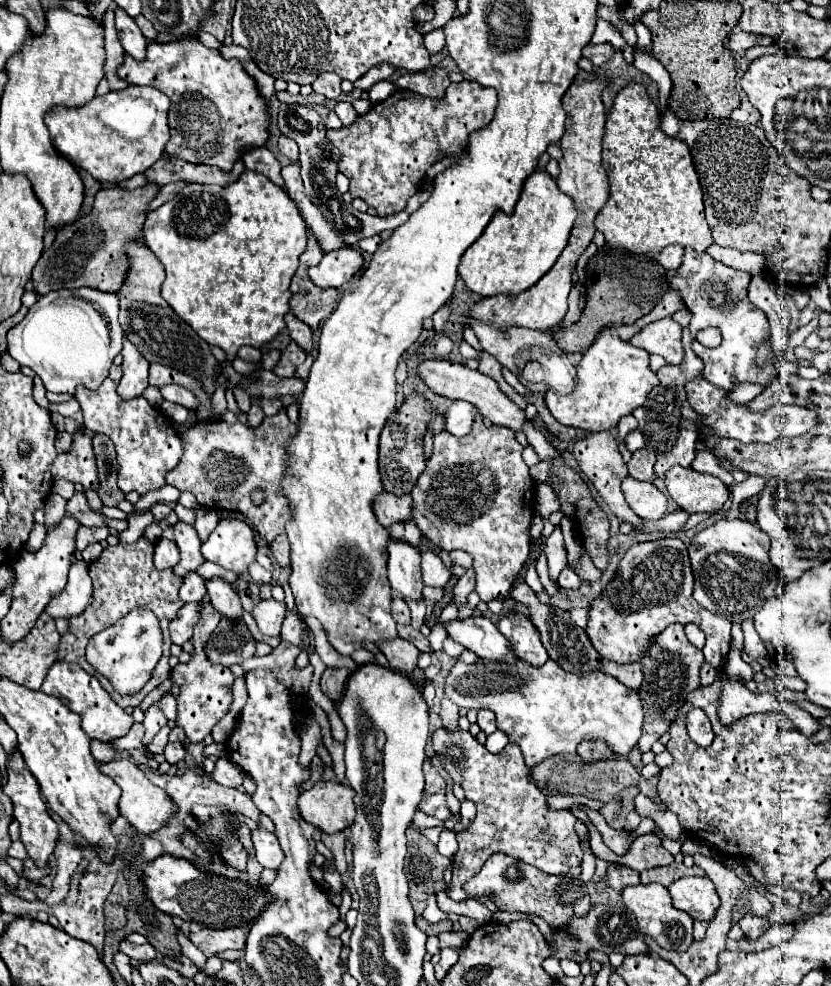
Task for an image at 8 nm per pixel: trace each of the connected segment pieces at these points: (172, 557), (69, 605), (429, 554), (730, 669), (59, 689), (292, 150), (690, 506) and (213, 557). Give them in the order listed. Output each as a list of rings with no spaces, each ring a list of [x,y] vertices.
[[[158,538],[158,542],[154,544],[154,566],[158,570],[164,570],[164,568],[174,568],[180,560],[180,552],[178,552],[178,546],[174,540],[170,538]]]
[[[78,560],[70,566],[68,584],[60,594],[56,594],[48,606],[46,614],[52,618],[72,618],[88,608],[92,600],[92,580],[88,576],[88,564],[84,560]]]
[[[424,550],[422,552],[422,580],[426,586],[438,586],[444,588],[450,580],[450,570],[444,566],[444,562],[440,560],[438,554],[434,554],[432,550]]]
[[[732,648],[728,658],[726,658],[726,676],[734,678],[734,676],[742,676],[742,678],[752,678],[752,668],[740,658],[740,650]]]
[[[58,660],[58,662],[50,668],[50,672],[48,672],[48,676],[46,676],[44,684],[42,684],[42,692],[48,694],[48,696],[62,698],[62,700],[66,702],[66,706],[68,706],[70,710],[74,710],[74,712],[82,718],[82,730],[84,730],[86,736],[92,738],[92,740],[112,742],[112,740],[116,740],[116,738],[120,738],[120,736],[126,736],[128,730],[130,730],[132,724],[134,724],[132,716],[128,716],[128,714],[110,698],[110,694],[100,686],[98,678],[92,676],[92,674],[88,674],[88,672],[84,672],[78,664],[66,664],[66,662]]]
[[[280,136],[278,148],[280,148],[280,152],[282,152],[286,158],[290,158],[292,162],[298,160],[298,146],[296,146],[296,142],[290,140],[288,136]]]
[[[672,466],[664,476],[664,484],[670,492],[670,498],[688,514],[714,514],[730,498],[726,484],[722,484],[718,478],[710,474],[698,474],[684,466]]]
[[[236,518],[220,520],[216,530],[202,544],[202,556],[208,562],[214,562],[242,576],[256,556],[252,528],[244,520]]]

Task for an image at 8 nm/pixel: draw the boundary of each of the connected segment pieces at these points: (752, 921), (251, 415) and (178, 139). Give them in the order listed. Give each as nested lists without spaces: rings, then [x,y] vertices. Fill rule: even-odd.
[[[750,914],[750,916],[744,916],[744,918],[740,920],[740,928],[742,928],[742,932],[746,934],[746,938],[756,940],[756,938],[760,938],[760,936],[768,930],[768,920]]]
[[[252,398],[252,408],[248,412],[248,424],[258,426],[262,422],[262,418],[264,418],[264,412],[262,412],[262,408],[258,404],[258,398]]]
[[[176,40],[168,44],[148,42],[146,62],[136,62],[134,58],[126,56],[124,64],[118,68],[118,76],[128,84],[152,86],[166,94],[172,100],[172,114],[170,114],[170,140],[166,144],[168,156],[182,158],[194,164],[210,164],[218,166],[226,172],[232,170],[234,162],[242,158],[244,150],[260,148],[266,144],[270,136],[270,112],[266,100],[260,96],[256,82],[246,74],[238,60],[224,60],[218,50],[206,48],[200,40]]]

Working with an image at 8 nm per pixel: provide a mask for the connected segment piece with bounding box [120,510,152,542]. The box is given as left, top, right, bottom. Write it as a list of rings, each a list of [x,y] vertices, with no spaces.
[[[150,510],[146,514],[142,514],[142,516],[130,516],[128,518],[128,528],[120,534],[120,540],[124,540],[124,542],[136,542],[136,538],[140,534],[144,534],[144,530],[146,530],[148,524],[152,524],[152,512]]]

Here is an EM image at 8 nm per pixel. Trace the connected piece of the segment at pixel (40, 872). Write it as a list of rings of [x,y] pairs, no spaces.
[[[30,858],[24,860],[24,876],[26,876],[28,880],[42,880],[42,878],[48,876],[48,874],[50,874],[50,866],[40,868],[40,866],[36,866]]]

